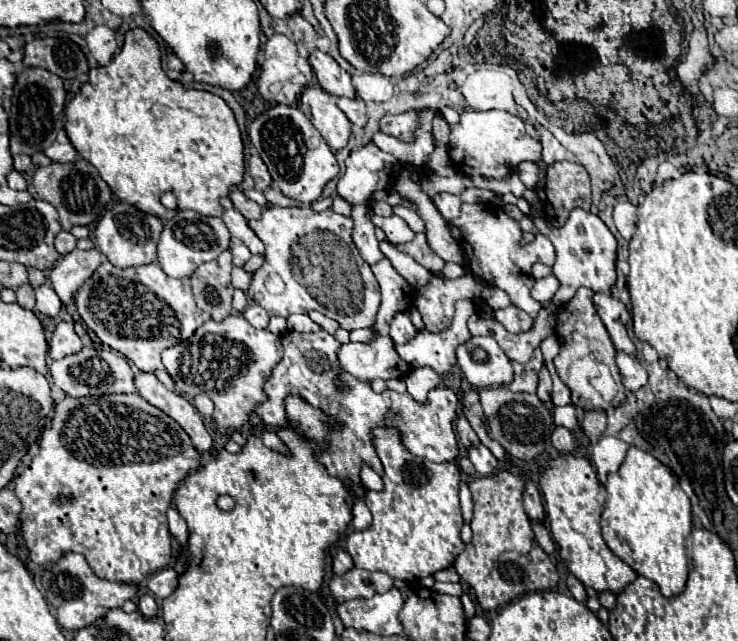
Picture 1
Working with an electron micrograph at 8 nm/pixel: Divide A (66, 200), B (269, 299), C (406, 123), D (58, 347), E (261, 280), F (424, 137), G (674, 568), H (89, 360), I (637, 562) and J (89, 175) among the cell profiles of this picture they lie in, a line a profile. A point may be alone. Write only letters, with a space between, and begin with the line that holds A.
A J
B E
C
D
F
G I
H

